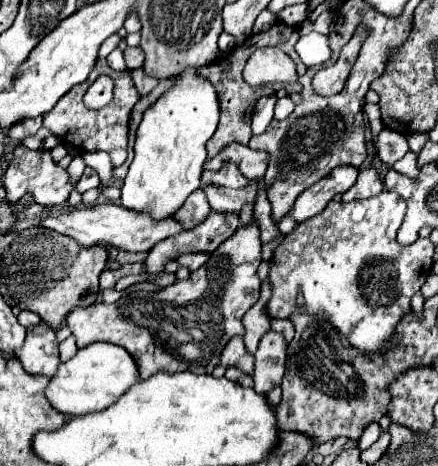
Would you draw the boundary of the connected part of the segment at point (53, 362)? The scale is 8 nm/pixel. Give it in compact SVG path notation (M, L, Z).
M44 322L26 328L26 340L16 350L16 356L28 374L52 376L60 364L56 332Z

